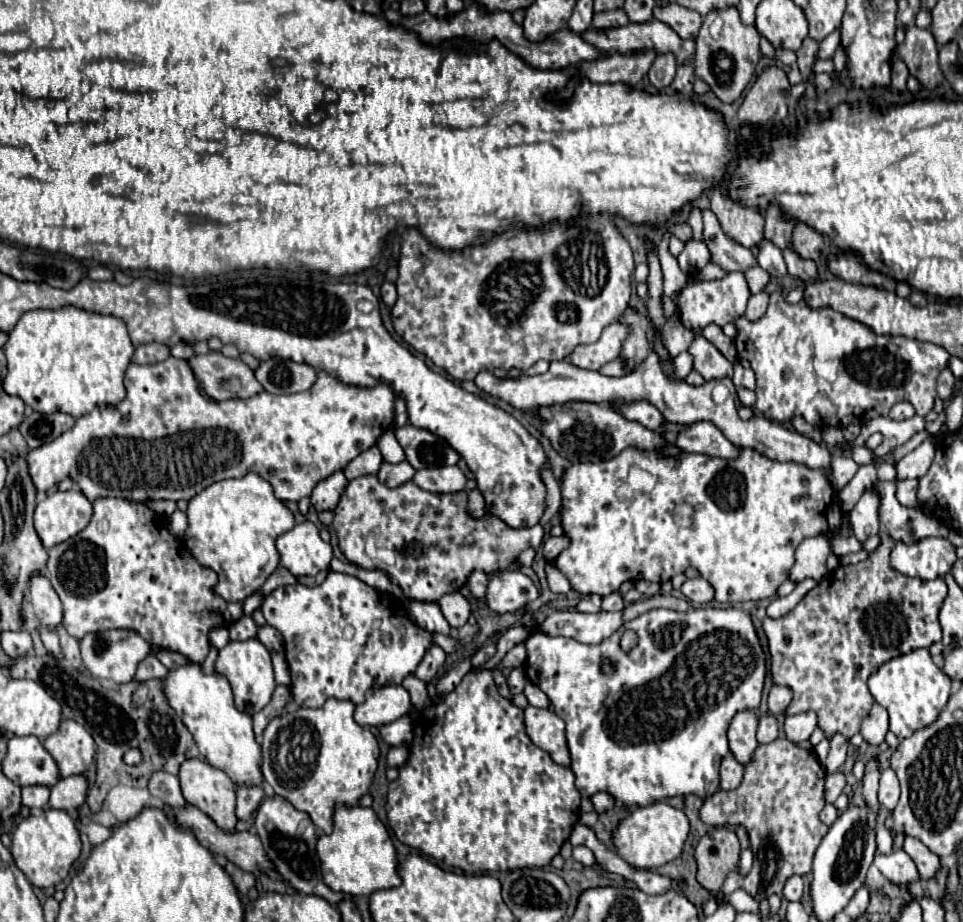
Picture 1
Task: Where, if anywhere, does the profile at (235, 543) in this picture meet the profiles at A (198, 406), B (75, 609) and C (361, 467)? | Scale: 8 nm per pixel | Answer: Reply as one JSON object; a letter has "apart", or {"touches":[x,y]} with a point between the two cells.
{"A":{"touches":[241,477]},"B":{"touches":[214,571]},"C":"apart"}

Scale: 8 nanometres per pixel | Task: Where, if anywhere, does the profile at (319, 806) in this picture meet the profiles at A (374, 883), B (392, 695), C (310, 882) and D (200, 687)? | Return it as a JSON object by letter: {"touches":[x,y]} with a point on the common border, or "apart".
{"A":{"touches":[332,815]},"B":{"touches":[356,721]},"C":{"touches":[299,809]},"D":{"touches":[261,760]}}

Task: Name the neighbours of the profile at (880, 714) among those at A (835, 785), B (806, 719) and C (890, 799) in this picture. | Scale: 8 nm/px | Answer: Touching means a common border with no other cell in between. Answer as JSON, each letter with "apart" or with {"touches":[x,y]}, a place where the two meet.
{"A":"apart","B":"apart","C":"apart"}

